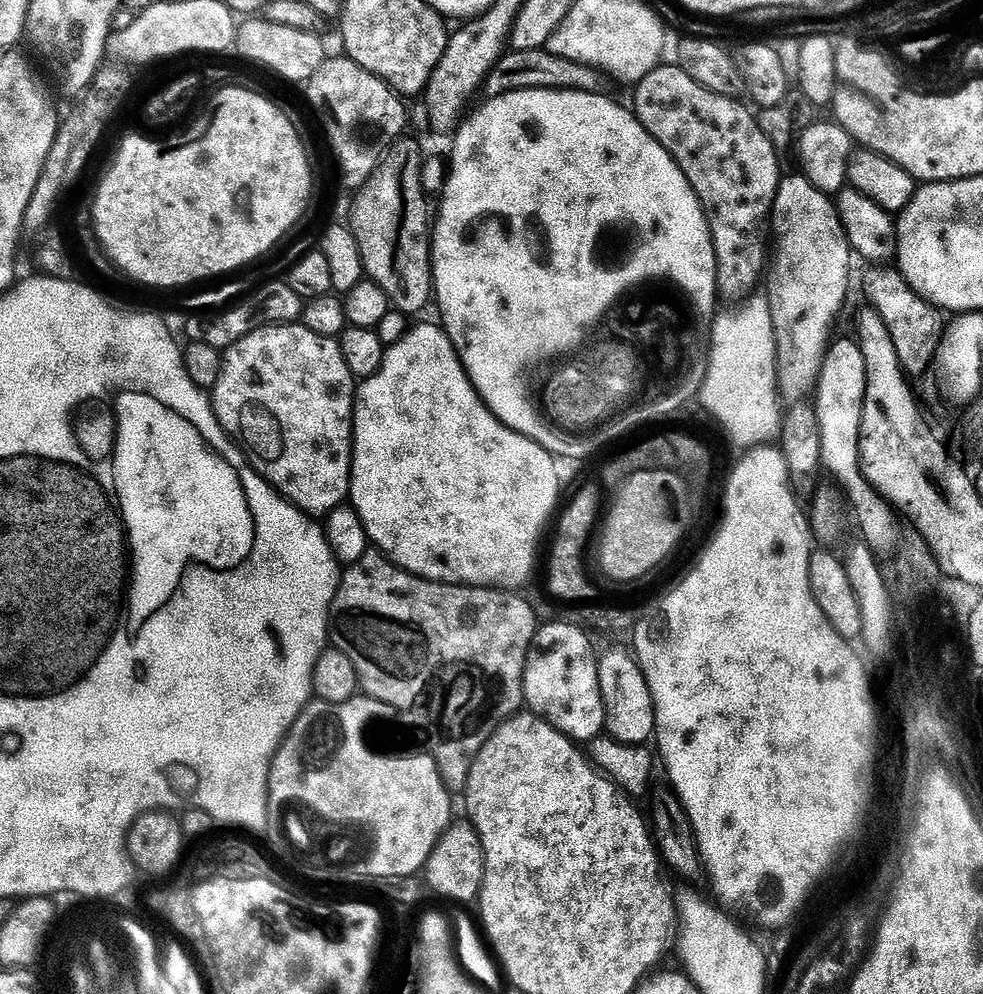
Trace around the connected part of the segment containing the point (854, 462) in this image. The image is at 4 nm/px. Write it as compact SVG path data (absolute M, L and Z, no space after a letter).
M851 337L838 341L835 339L825 351L820 374L817 376L814 409L821 434L821 465L828 468L843 491L852 484L865 480L859 456L865 388L866 364L857 341Z

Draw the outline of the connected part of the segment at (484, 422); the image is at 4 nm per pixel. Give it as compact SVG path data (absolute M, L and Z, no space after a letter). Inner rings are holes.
M439 323L420 324L407 332L396 344L391 345L385 351L384 361L380 369L368 380L359 381L354 392L354 403L352 405L352 490L350 493L350 503L356 509L356 513L362 518L362 522L368 531L369 541L379 551L383 552L393 564L399 568L405 568L411 576L420 576L423 580L437 580L440 584L463 584L470 588L499 588L501 590L520 590L520 587L532 576L532 571L536 568L536 551L540 548L540 535L544 532L544 527L548 524L548 519L552 516L552 511L556 508L556 499L560 496L560 476L556 473L557 461L551 452L545 450L540 444L535 444L530 438L526 438L521 432L516 432L512 428L504 425L497 416L492 414L488 405L480 399L479 392L472 384L472 379L468 377L468 371L464 369L464 363L460 361L460 355L456 353L456 347L452 345L452 340L448 333L444 331Z

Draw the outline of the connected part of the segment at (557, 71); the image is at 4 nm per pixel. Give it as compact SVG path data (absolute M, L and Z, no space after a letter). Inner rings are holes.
M547 47L534 50L508 50L493 66L484 81L483 91L488 91L489 97L521 92L531 88L554 88L565 92L585 92L595 96L603 96L609 90L609 77L603 71L591 64L571 61L570 58L556 57L548 52Z

